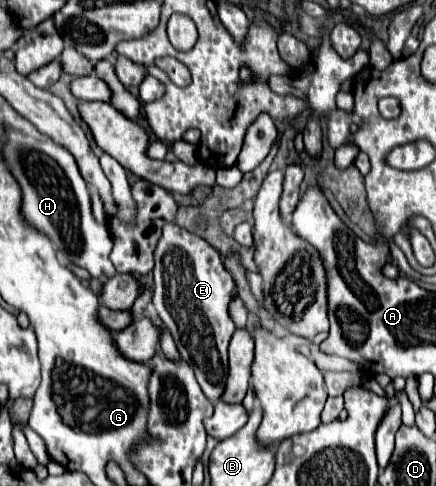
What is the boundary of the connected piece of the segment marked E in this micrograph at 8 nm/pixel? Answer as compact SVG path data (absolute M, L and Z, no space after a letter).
M167 223L155 247L153 267L153 305L169 327L179 355L193 365L203 393L217 401L227 379L227 345L235 325L227 313L233 299L233 277L223 267L219 253L199 235Z

